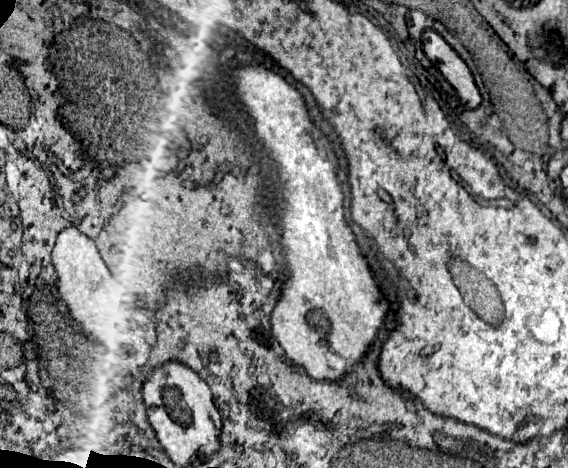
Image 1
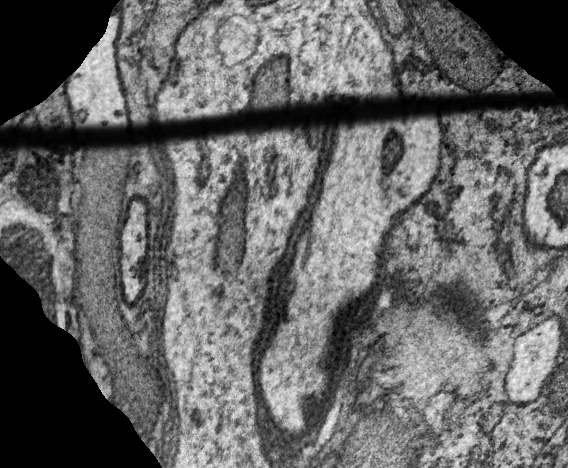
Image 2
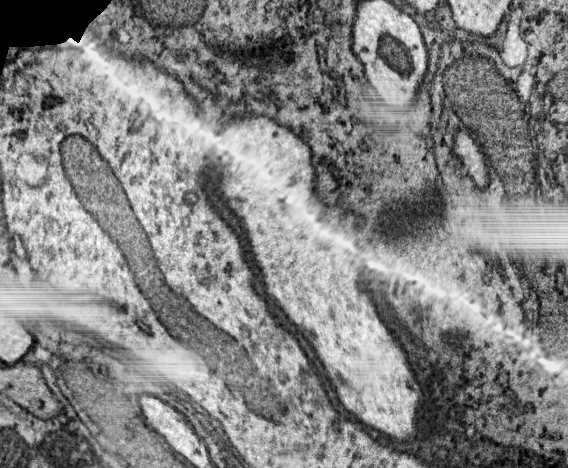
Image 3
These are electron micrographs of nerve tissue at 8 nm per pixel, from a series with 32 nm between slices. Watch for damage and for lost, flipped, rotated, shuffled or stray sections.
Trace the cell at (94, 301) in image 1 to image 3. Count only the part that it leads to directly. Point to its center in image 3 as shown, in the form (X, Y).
(464, 147)

